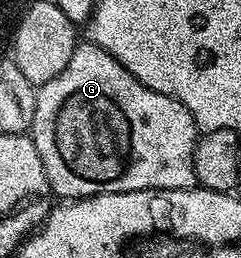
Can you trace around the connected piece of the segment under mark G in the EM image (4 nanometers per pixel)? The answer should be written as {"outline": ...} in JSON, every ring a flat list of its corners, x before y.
{"outline":[[87,40,77,45,70,64,57,78,37,89,30,137,42,156,52,193,60,200,135,190,191,190,197,185,194,148,198,131,192,113,178,100,146,88,110,52]]}

